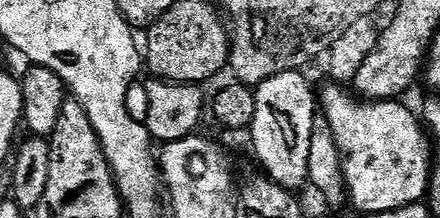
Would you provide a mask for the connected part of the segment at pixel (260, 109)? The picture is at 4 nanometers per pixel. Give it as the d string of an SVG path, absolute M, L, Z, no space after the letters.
M303 70L283 71L270 77L265 83L255 88L256 112L250 128L252 147L256 150L256 159L265 167L267 178L274 180L289 191L299 192L300 186L308 183L308 170L310 169L310 137L314 133L314 121L318 114L318 95L308 84Z

